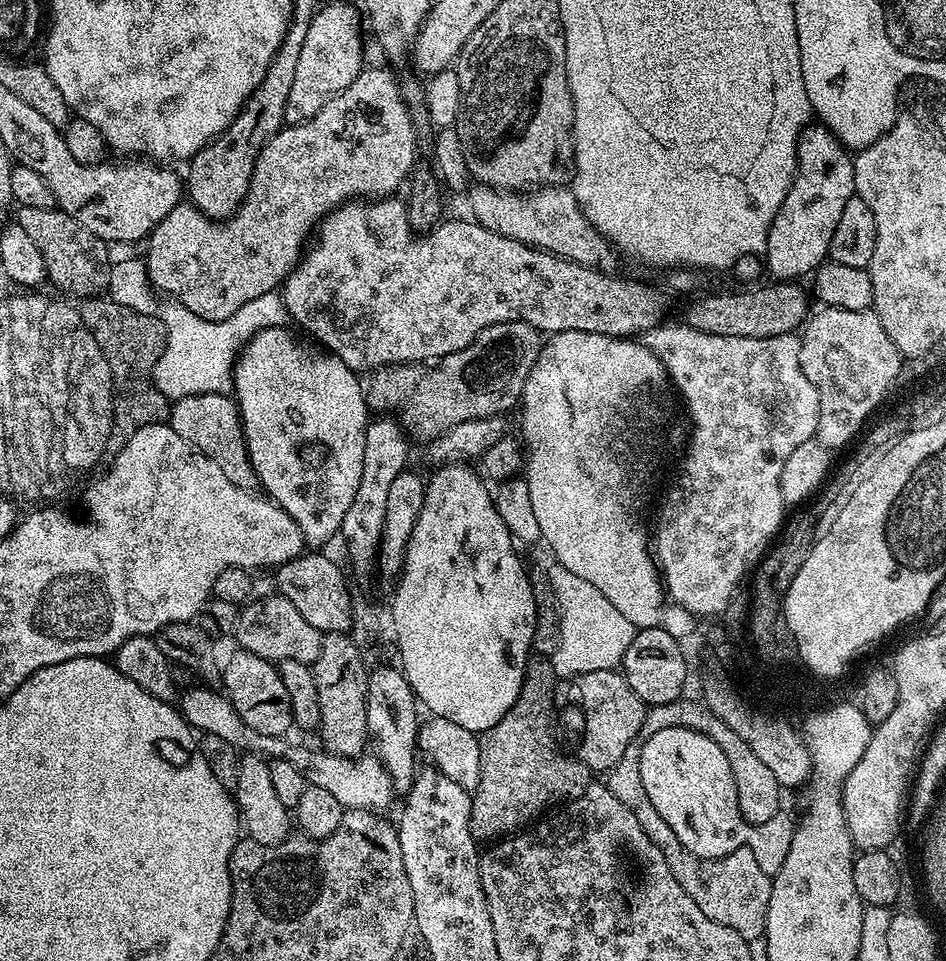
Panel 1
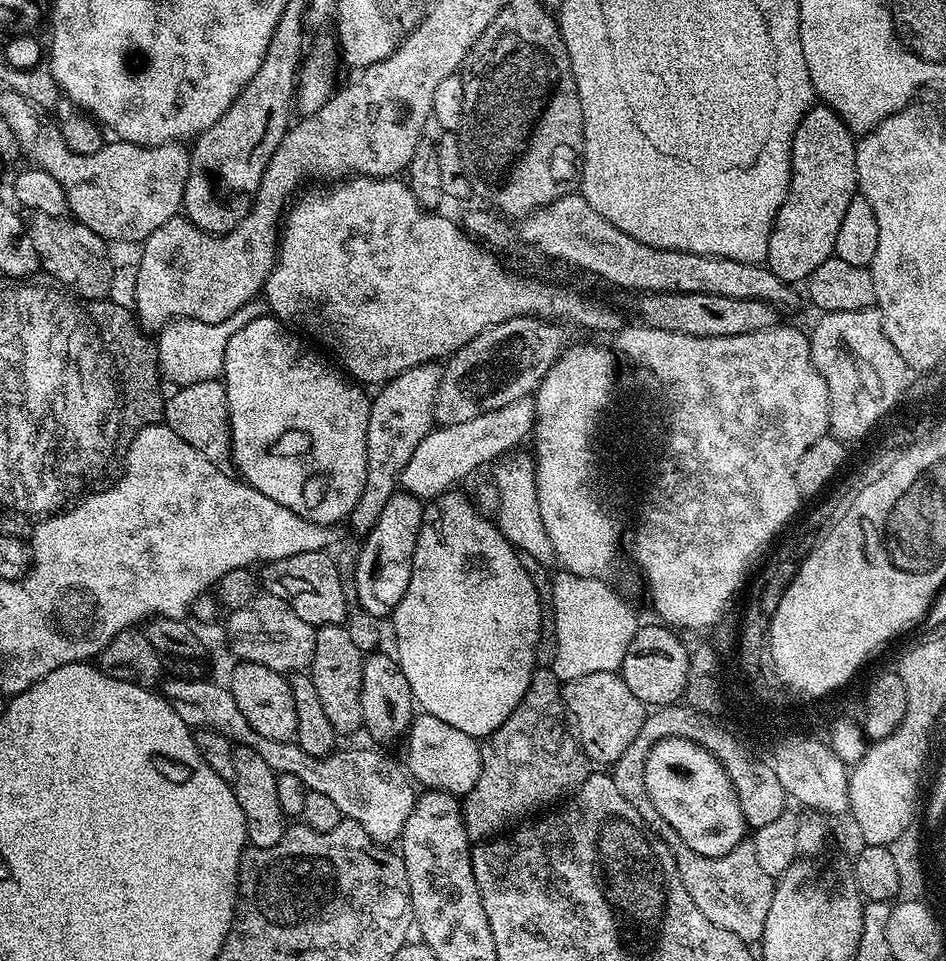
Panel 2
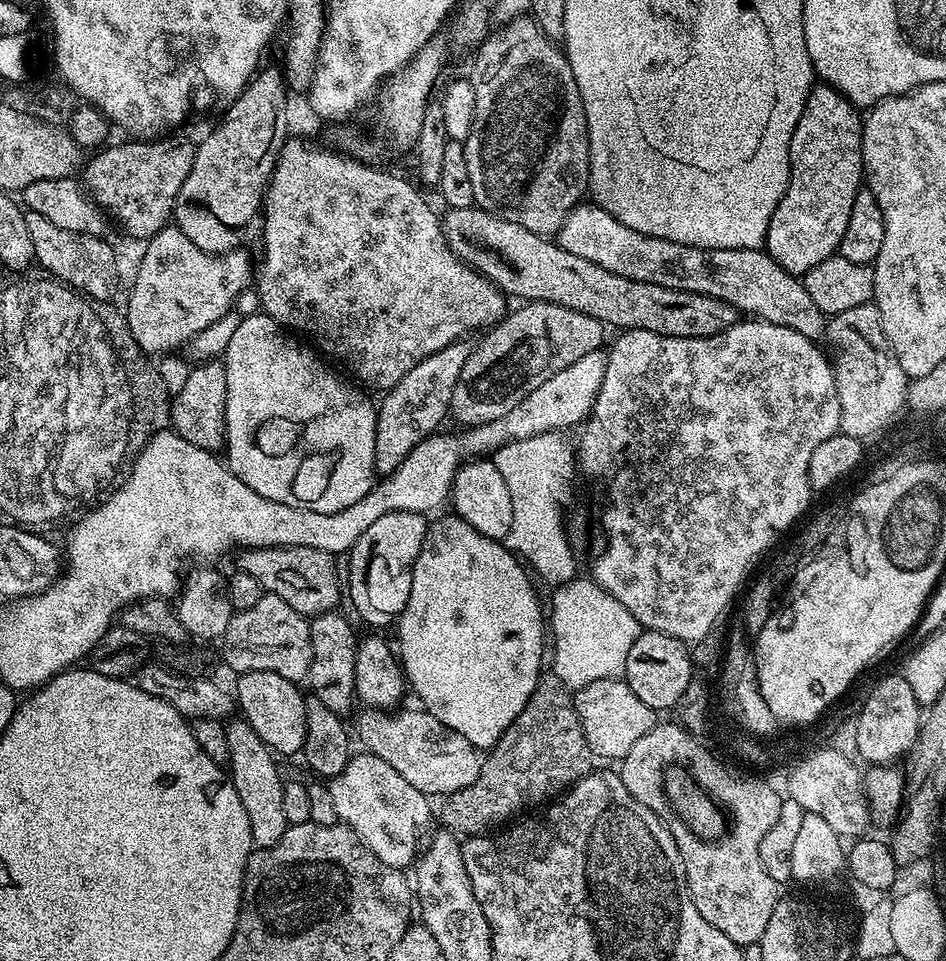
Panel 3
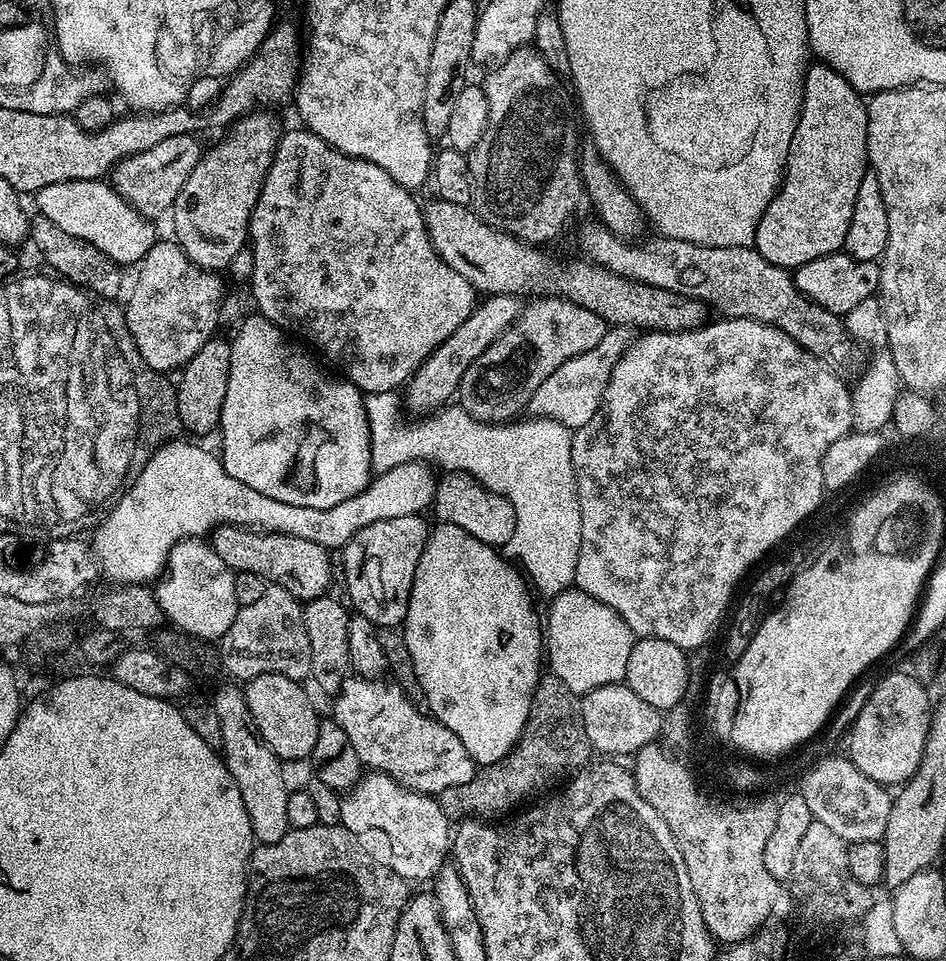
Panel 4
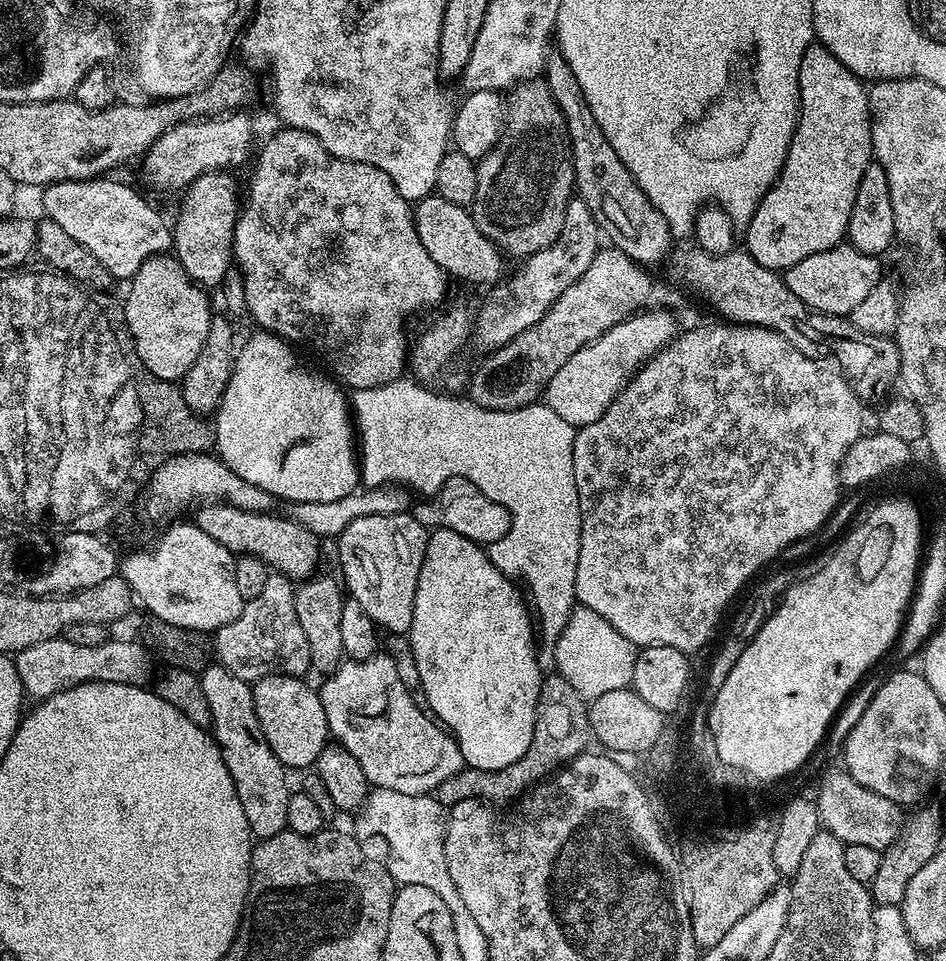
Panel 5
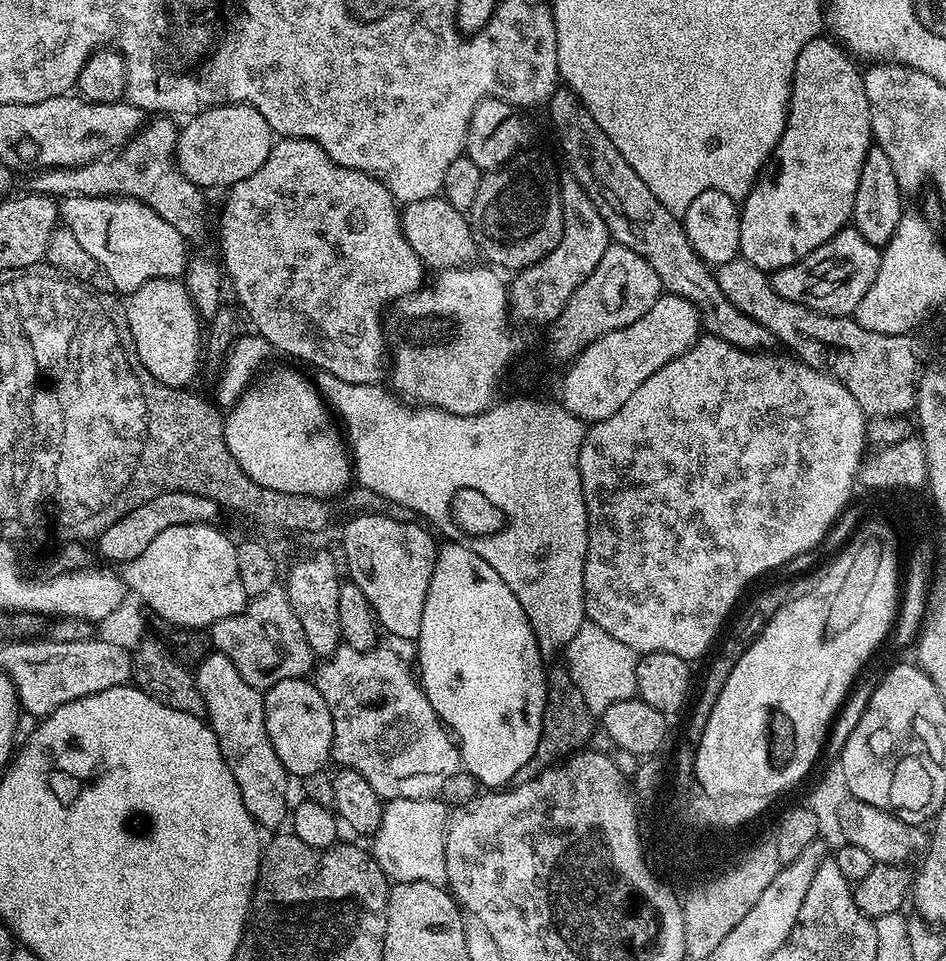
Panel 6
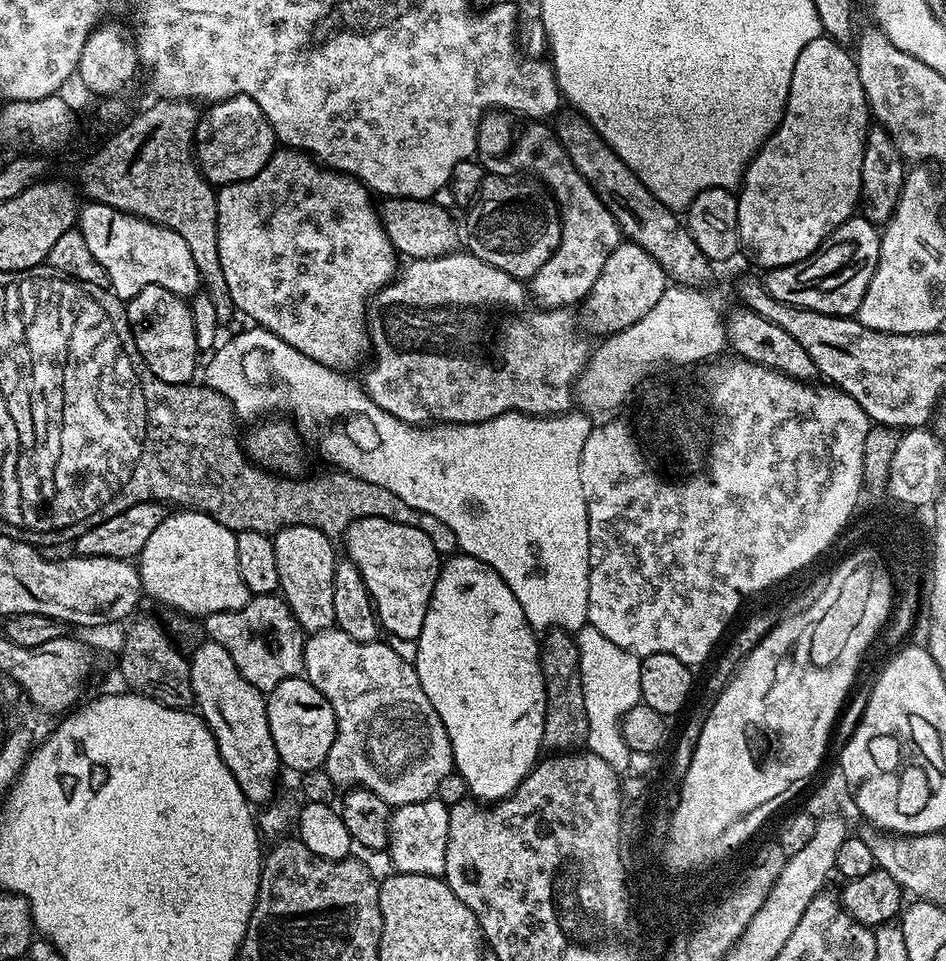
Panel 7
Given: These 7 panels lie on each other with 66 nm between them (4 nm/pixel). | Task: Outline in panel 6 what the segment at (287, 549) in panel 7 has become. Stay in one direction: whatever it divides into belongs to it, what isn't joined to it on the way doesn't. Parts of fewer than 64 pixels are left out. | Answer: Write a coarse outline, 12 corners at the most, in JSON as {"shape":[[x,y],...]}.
{"shape":[[300,556],[288,568],[290,606],[313,657],[341,647],[336,560]]}

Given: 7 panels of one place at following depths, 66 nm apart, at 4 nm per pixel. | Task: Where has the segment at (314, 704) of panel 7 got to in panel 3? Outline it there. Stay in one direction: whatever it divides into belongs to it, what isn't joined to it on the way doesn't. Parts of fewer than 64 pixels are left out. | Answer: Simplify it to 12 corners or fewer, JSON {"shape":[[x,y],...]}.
{"shape":[[270,670],[241,672],[239,715],[281,757],[303,753],[305,693]]}

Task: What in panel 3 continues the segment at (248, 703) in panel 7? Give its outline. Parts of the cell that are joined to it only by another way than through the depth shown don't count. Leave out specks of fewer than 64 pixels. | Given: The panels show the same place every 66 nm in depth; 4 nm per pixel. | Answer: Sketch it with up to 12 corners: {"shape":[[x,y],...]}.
{"shape":[[242,718],[226,724],[230,779],[256,848],[286,834],[284,780]]}

